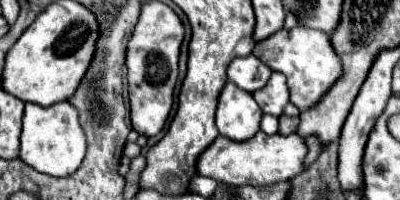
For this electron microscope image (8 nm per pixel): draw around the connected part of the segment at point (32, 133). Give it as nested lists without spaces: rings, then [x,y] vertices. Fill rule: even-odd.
[[[68,101],[54,103],[48,107],[26,103],[20,141],[22,141],[20,159],[30,167],[34,167],[36,171],[52,177],[72,175],[86,155],[86,133],[80,127],[78,111]]]

